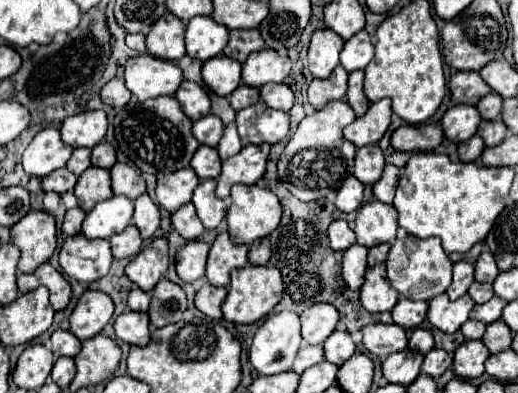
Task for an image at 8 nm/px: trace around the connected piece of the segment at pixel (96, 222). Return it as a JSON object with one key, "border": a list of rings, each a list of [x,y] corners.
{"border":[[[112,196],[94,206],[92,212],[86,214],[82,224],[82,234],[86,238],[110,238],[122,232],[134,214],[134,202],[124,196]]]}

